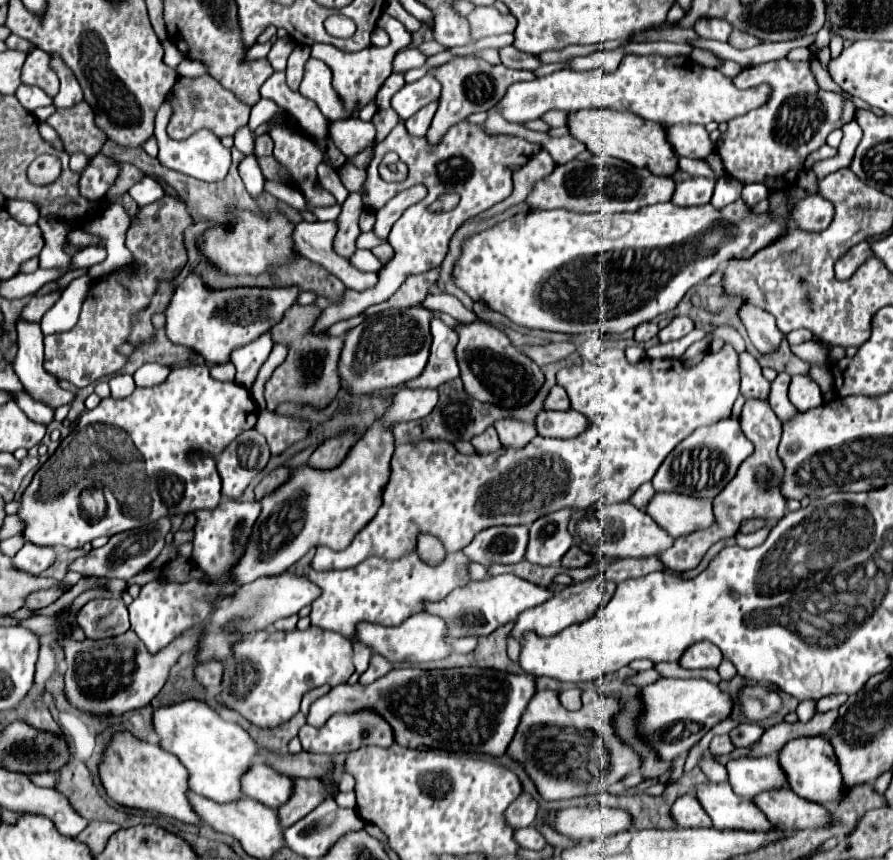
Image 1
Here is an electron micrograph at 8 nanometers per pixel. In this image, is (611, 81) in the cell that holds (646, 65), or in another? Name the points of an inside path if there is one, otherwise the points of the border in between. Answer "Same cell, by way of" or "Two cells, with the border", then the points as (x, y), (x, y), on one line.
Same cell, by way of (645, 64)

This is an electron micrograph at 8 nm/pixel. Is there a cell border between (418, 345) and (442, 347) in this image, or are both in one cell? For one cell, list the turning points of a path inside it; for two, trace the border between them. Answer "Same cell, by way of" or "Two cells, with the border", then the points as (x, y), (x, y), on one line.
Two cells, with the border (405, 386), (407, 382), (414, 381), (415, 378), (418, 378), (423, 373), (423, 370), (426, 370), (432, 346), (430, 319), (433, 318)

